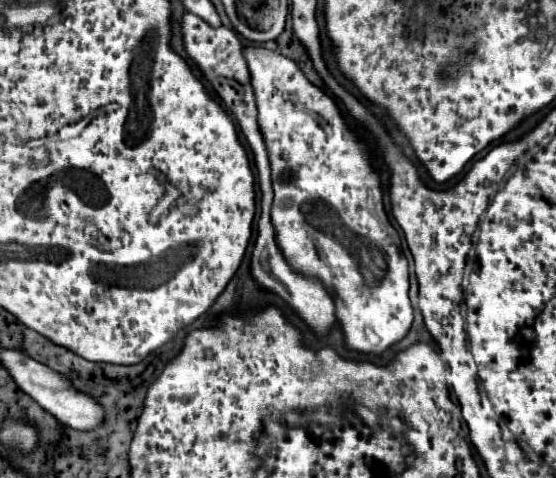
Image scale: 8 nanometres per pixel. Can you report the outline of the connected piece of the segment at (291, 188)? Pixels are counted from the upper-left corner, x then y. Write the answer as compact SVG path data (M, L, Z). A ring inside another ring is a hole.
M248 46L243 48L243 53L248 63L248 71L250 71L250 83L254 87L254 97L258 101L258 127L262 131L262 137L266 139L268 151L270 151L270 169L272 169L272 187L274 187L274 203L272 203L272 227L274 227L274 241L278 245L278 249L282 251L282 255L286 257L286 261L290 261L292 269L304 277L310 279L318 279L332 295L334 299L334 307L336 307L336 321L342 327L342 335L344 335L344 347L356 353L372 353L372 355L382 355L386 349L390 349L394 343L402 341L414 321L414 311L412 311L412 303L408 297L408 261L404 257L404 253L400 251L400 235L398 231L392 227L386 209L384 209L384 193L382 193L382 179L378 169L374 167L374 159L370 153L370 147L358 137L358 133L354 129L350 129L336 105L336 101L326 95L320 87L312 85L306 75L296 69L296 63L292 59L286 59L277 51L271 51L261 46Z

